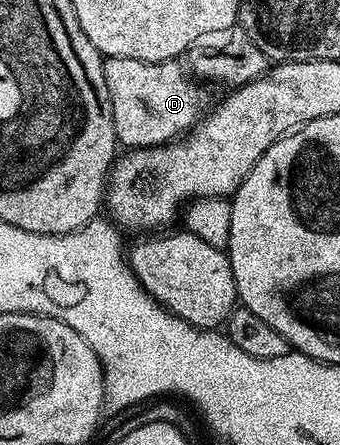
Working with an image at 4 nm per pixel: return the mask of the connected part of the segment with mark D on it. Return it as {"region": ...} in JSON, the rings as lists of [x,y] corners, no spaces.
{"region":[[[106,57],[102,60],[104,81],[108,85],[112,117],[114,118],[114,134],[123,148],[159,147],[162,143],[173,143],[186,134],[195,123],[203,118],[202,91],[199,80],[181,62],[167,61],[149,63],[136,61],[128,57]]]}

